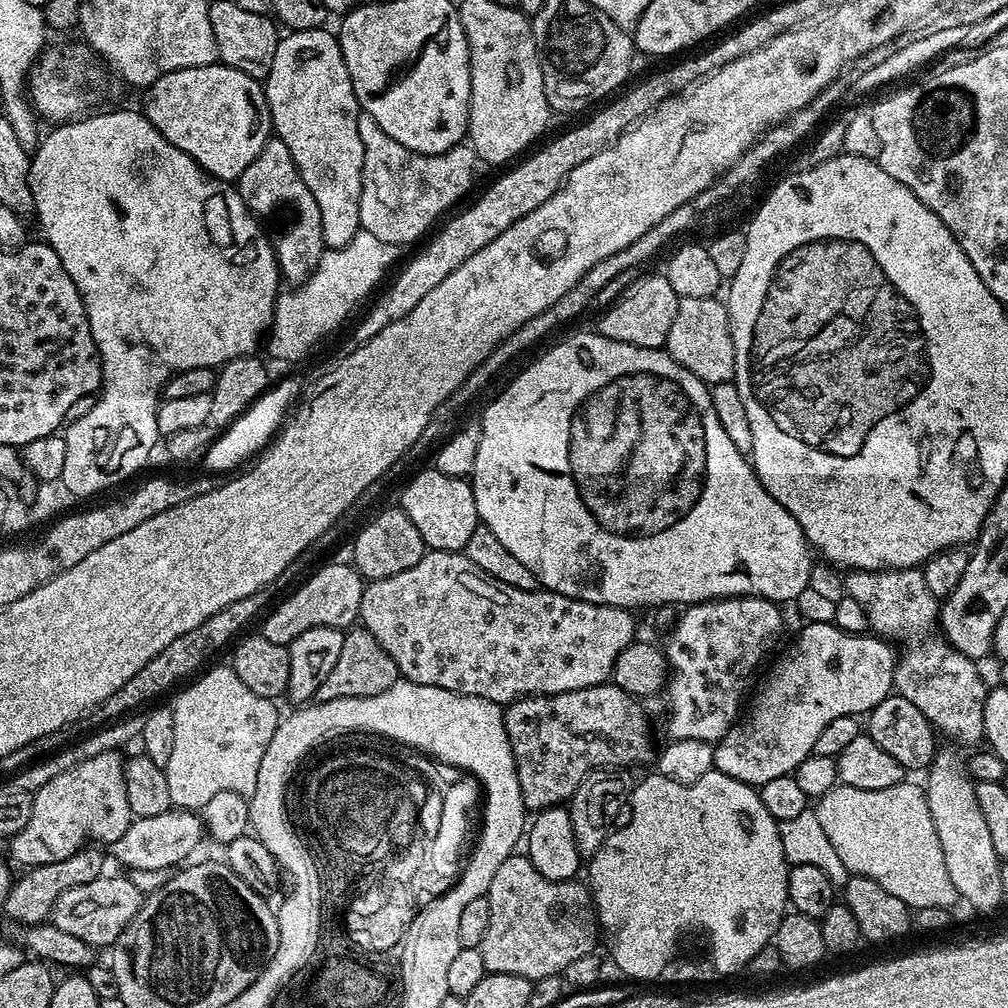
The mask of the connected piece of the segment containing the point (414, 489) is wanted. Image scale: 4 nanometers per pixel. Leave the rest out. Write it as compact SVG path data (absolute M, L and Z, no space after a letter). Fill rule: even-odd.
M428 466L400 492L398 506L414 522L418 534L422 534L425 549L434 552L463 552L470 534L480 523L478 506L474 502L474 490L463 476L442 474L435 466Z

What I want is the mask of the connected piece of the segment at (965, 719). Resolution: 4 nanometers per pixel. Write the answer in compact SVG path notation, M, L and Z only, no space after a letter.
M887 568L881 572L858 572L855 570L849 571L848 576L844 580L843 591L850 597L854 598L854 602L858 602L858 606L862 606L862 610L866 610L866 618L868 619L868 627L875 635L889 641L897 642L901 640L902 643L908 644L904 649L900 648L898 652L898 659L896 662L896 673L894 674L894 692L895 695L906 698L906 702L911 702L913 706L918 706L918 710L922 710L922 714L926 714L926 718L931 722L932 727L936 729L937 733L948 736L957 736L964 744L981 743L984 740L984 707L986 706L986 698L990 691L989 685L984 685L984 680L980 677L977 661L971 660L966 654L962 654L952 644L944 639L943 635L935 634L931 636L928 631L931 628L935 629L938 624L938 617L940 614L940 604L938 598L934 594L930 594L930 589L926 587L926 578L920 568Z

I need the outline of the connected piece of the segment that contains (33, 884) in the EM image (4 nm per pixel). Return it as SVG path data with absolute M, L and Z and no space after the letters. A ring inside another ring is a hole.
M85 846L62 862L37 864L15 877L12 889L6 894L2 908L13 924L42 924L51 917L54 902L66 894L74 886L82 886L86 882L94 882L105 871L104 856L96 846Z

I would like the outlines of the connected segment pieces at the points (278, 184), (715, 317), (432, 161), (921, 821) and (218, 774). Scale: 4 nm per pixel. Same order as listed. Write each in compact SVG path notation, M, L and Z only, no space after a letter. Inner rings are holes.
M269 138L266 146L262 146L262 154L242 170L238 181L240 197L252 215L261 221L276 251L276 261L280 267L281 277L288 280L289 285L297 286L311 275L322 258L325 247L322 238L322 210L318 210L318 202L314 202L314 194L310 194L306 182L302 182L302 174L290 158L290 149L286 142Z
M716 296L681 300L678 314L670 326L666 351L682 367L690 370L690 374L709 386L732 380L736 374L736 351L730 334L727 303Z
M363 114L358 118L358 138L362 138L364 151L360 227L379 241L399 246L414 243L449 211L451 204L459 205L472 184L472 171L478 167L476 152L467 142L458 143L442 154L418 154L406 150L402 142L394 142L374 118Z
M837 783L815 801L818 823L849 874L874 878L882 890L902 898L909 909L951 909L958 900L956 887L950 882L946 858L942 858L942 842L938 842L938 830L934 830L928 797L921 785L908 783L886 786L886 790L858 790Z
M230 666L203 672L184 686L189 688L181 687L175 693L176 701L170 704L174 714L174 751L170 753L170 762L163 765L163 770L170 786L172 803L180 810L202 810L214 794L223 792L237 792L251 798L258 782L262 754L266 754L266 746L270 746L270 738L274 738L274 730L282 719L281 713L276 713L277 705L262 698L262 694L254 694L254 690L250 690L250 686L246 686L246 682L242 682Z

